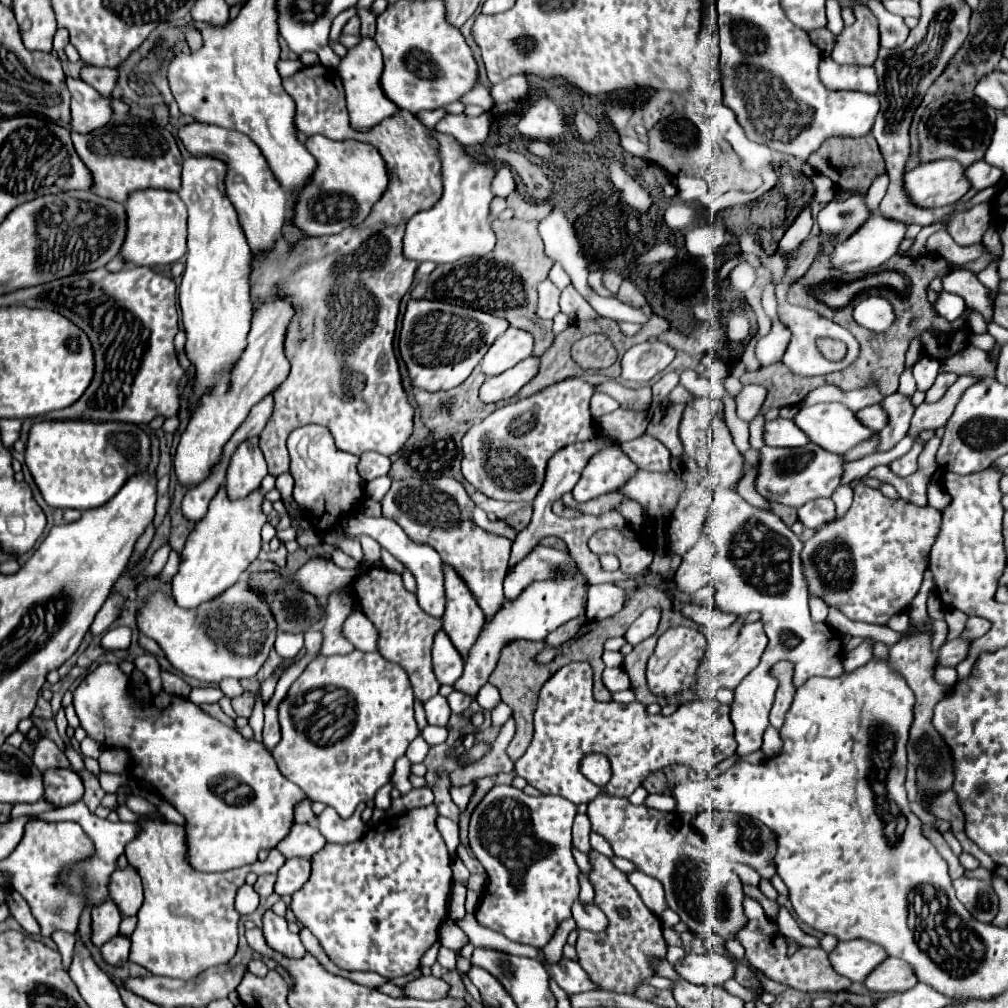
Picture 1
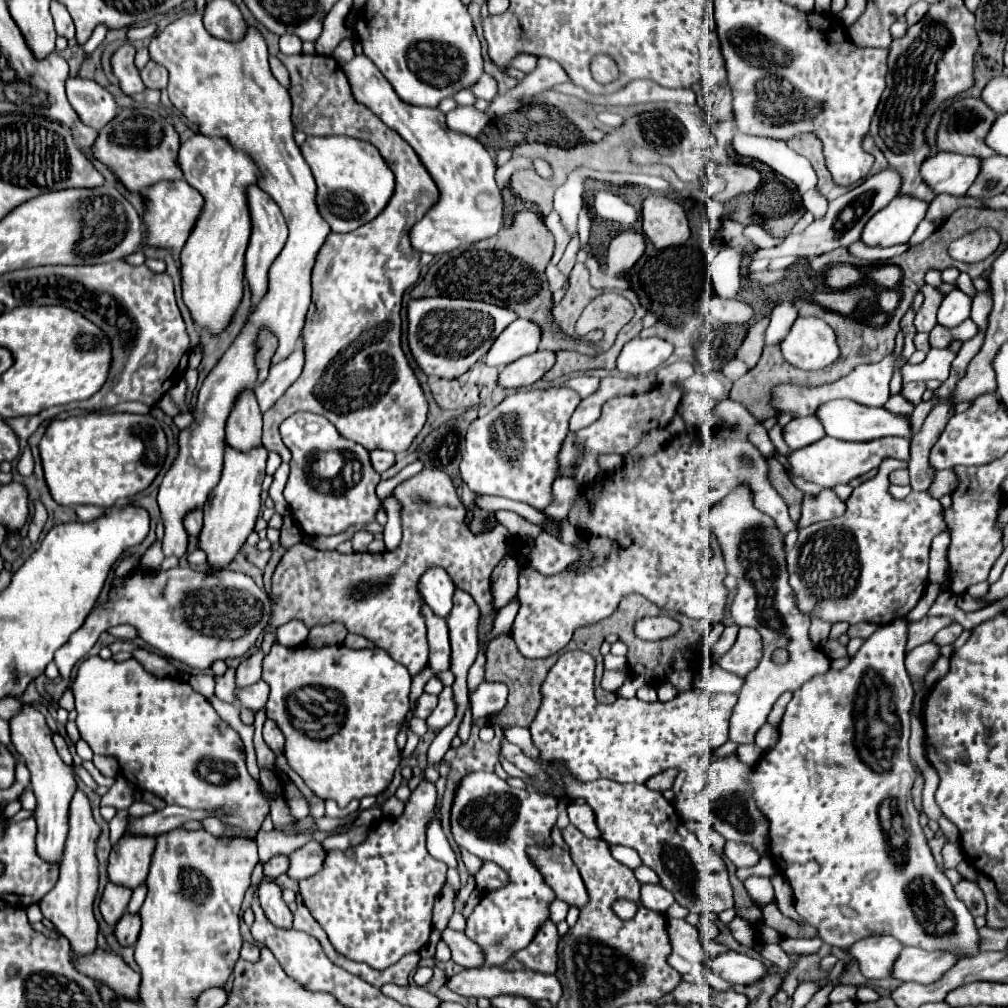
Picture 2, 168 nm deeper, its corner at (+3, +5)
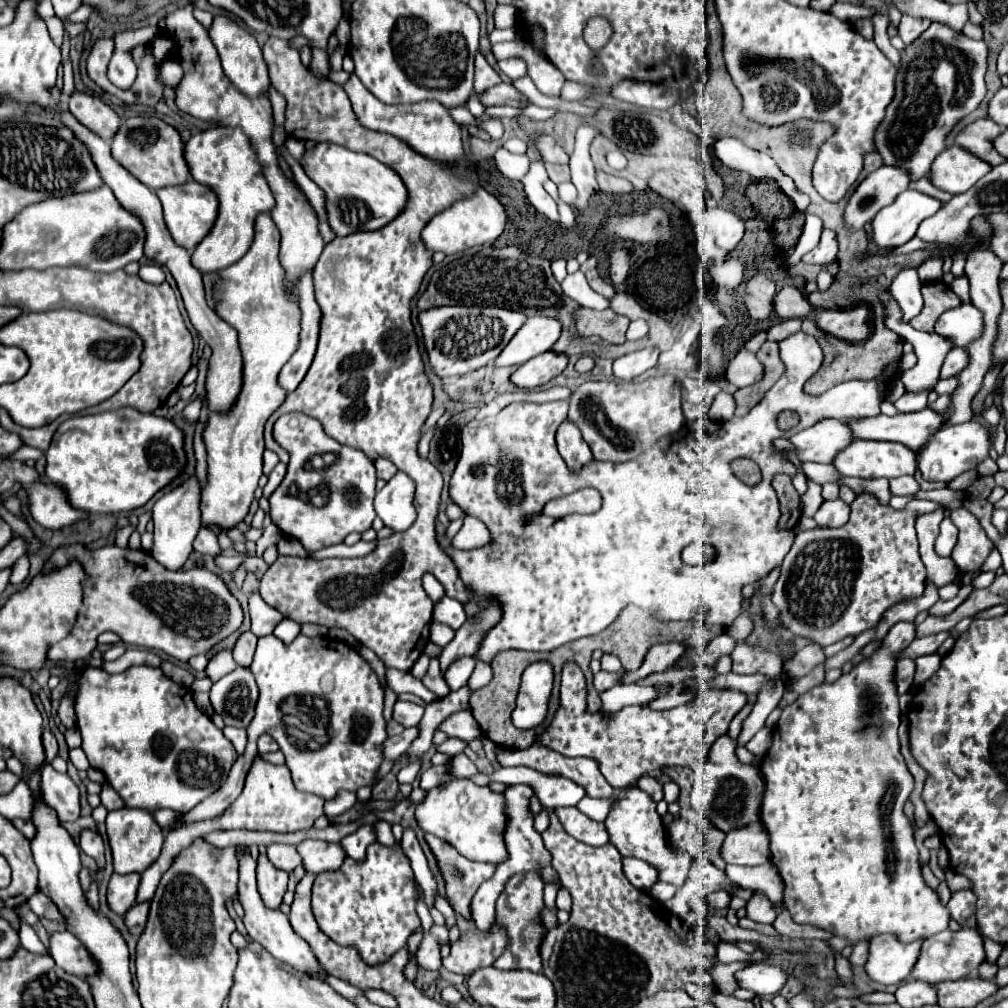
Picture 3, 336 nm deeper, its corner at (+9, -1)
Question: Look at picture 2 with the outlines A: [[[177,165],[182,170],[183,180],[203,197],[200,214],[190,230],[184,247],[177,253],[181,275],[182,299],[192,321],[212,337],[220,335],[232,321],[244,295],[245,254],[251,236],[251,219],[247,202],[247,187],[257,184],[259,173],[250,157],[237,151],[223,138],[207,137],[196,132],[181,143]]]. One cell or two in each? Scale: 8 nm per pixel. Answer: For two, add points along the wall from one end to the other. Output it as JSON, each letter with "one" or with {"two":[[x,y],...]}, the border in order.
{"A":"one"}

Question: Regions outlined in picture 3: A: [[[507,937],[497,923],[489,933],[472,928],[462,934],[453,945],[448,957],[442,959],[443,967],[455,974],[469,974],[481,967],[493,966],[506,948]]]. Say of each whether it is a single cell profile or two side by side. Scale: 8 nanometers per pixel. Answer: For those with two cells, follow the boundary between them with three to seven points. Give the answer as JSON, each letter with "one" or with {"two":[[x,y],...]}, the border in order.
{"A":"one"}

